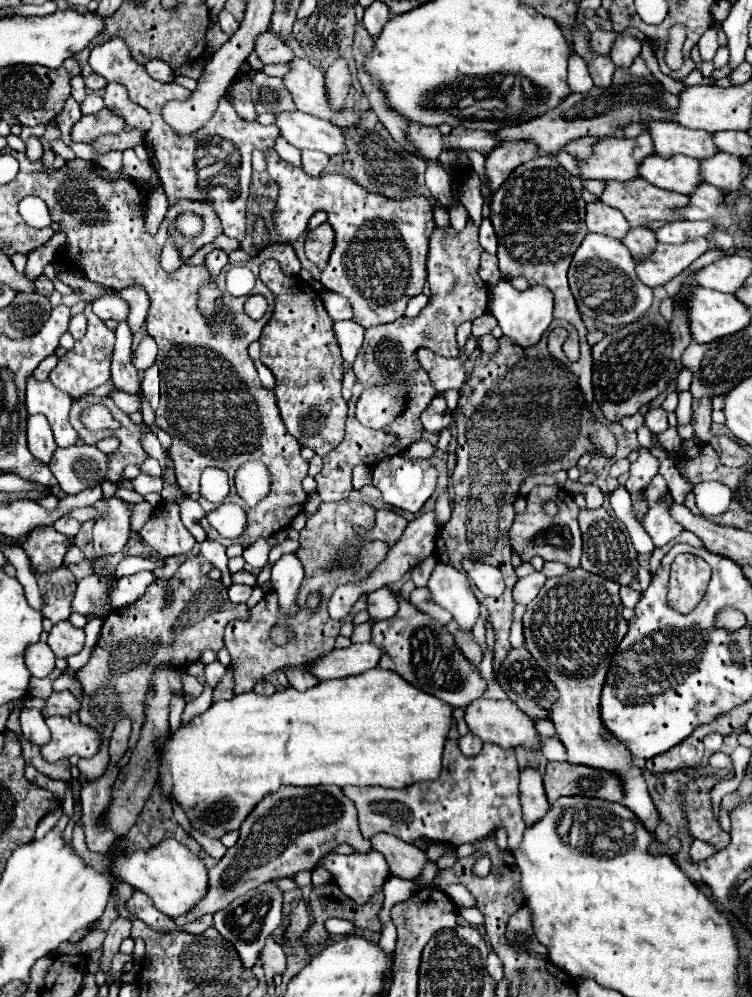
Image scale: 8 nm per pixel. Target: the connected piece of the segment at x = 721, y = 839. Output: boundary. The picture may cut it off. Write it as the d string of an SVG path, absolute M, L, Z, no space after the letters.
M704 776L694 780L684 790L684 810L688 812L688 820L690 820L690 834L698 840L712 842L716 850L720 850L724 848L724 844L728 844L730 834L726 834L720 828L720 824L714 820L712 814L708 790L714 786L714 782L716 782L714 776Z

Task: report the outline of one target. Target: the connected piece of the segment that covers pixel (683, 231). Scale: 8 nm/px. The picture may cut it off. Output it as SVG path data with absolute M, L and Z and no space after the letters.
M676 220L668 222L662 228L656 230L656 240L666 244L684 244L696 238L706 238L708 232L714 230L714 224L710 220L700 222L688 222L688 220Z

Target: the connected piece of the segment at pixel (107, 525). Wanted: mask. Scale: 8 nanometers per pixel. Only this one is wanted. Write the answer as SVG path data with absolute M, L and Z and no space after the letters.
M118 496L102 498L94 504L100 514L94 522L94 550L98 556L112 556L122 552L130 538L130 518L136 502L122 500Z

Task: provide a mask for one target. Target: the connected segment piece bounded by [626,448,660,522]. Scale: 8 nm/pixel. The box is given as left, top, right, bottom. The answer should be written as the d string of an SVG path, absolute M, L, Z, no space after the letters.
M640 448L640 458L630 466L630 478L626 482L626 488L632 496L632 512L638 522L644 520L644 514L648 510L648 502L644 500L644 488L658 474L658 466L660 462L646 448Z

